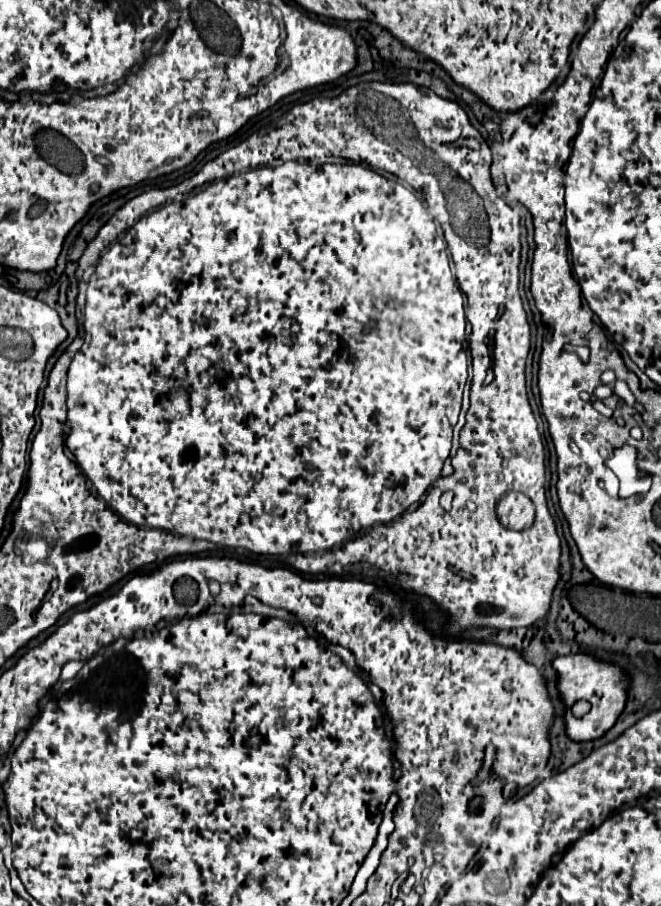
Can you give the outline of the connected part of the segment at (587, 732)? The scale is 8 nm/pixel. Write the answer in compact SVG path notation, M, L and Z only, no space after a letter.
M585 653L557 657L553 661L553 667L559 673L559 691L561 691L561 697L563 697L567 707L571 705L571 701L579 701L579 699L587 699L593 705L591 713L587 713L583 717L575 717L569 711L565 713L565 717L567 717L567 735L573 741L599 739L607 729L613 727L613 723L617 721L621 711L625 709L627 691L629 691L629 685L631 685L627 673L615 663L601 661L601 659L597 659L593 655L585 655Z

